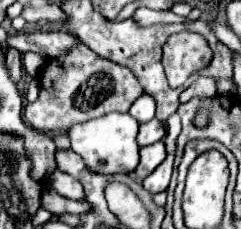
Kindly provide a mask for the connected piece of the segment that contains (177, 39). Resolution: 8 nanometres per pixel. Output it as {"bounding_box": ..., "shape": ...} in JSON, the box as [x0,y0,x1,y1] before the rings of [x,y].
{"bounding_box":[162,31,212,87],"shape":[[[190,31],[170,35],[162,50],[162,63],[172,87],[182,87],[192,73],[208,67],[212,61],[208,41]]]}

